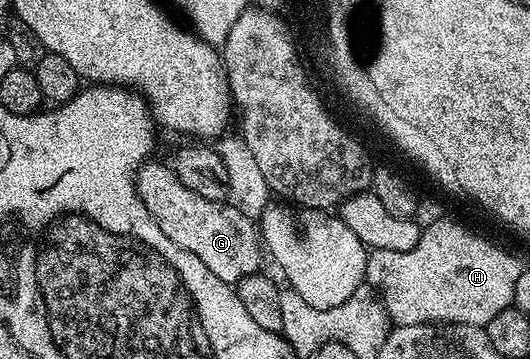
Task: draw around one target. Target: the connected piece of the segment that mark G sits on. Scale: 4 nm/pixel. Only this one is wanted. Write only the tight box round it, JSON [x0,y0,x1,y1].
[135,163,263,286]

